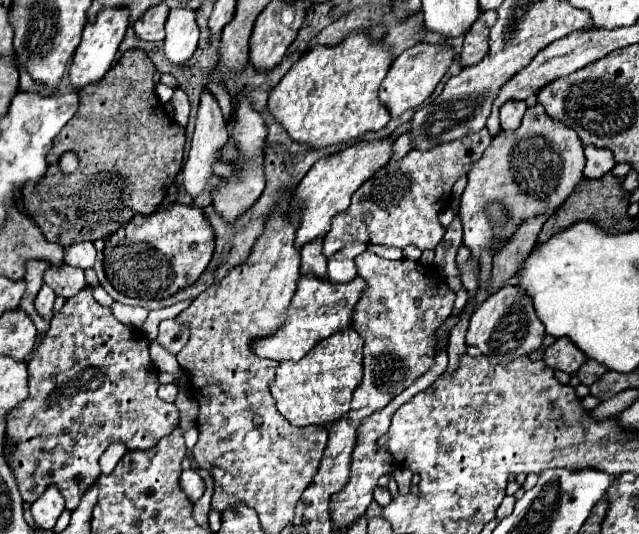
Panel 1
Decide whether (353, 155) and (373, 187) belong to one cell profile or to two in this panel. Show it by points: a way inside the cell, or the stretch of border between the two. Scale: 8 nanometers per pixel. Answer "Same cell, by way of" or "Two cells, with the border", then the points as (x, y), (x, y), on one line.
Two cells, with the border (323, 239), (331, 228), (332, 220), (340, 212), (346, 211), (350, 207), (354, 192), (368, 178), (371, 178), (376, 170), (379, 170), (390, 161)

